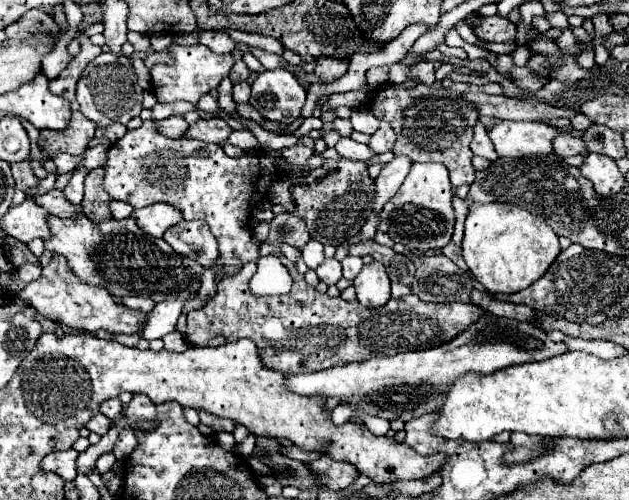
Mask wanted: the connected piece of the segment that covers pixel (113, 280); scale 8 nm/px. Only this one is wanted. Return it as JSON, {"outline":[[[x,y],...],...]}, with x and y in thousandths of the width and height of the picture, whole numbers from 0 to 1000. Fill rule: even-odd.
{"outline":[[[132,426],[119,434],[87,434],[75,438],[81,474],[72,482],[72,498],[100,510],[113,542],[138,570],[167,574],[183,598],[202,590],[227,590],[246,606],[269,594],[300,594],[320,570],[323,534],[300,514],[285,514],[262,478],[246,478],[224,462],[215,438],[176,438],[167,446],[145,446]]]}

